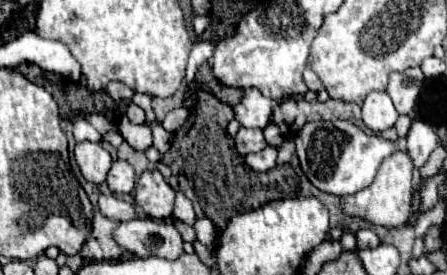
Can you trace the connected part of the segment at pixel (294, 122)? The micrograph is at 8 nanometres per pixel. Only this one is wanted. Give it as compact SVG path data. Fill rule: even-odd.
M288 99L282 105L274 105L274 117L272 121L280 127L282 135L286 139L294 137L298 129L308 123L308 121L336 121L336 119L346 119L352 121L356 127L364 129L366 133L372 133L362 117L360 117L360 107L356 103L344 103L344 101L334 101L328 99L326 103L306 103L298 99Z

